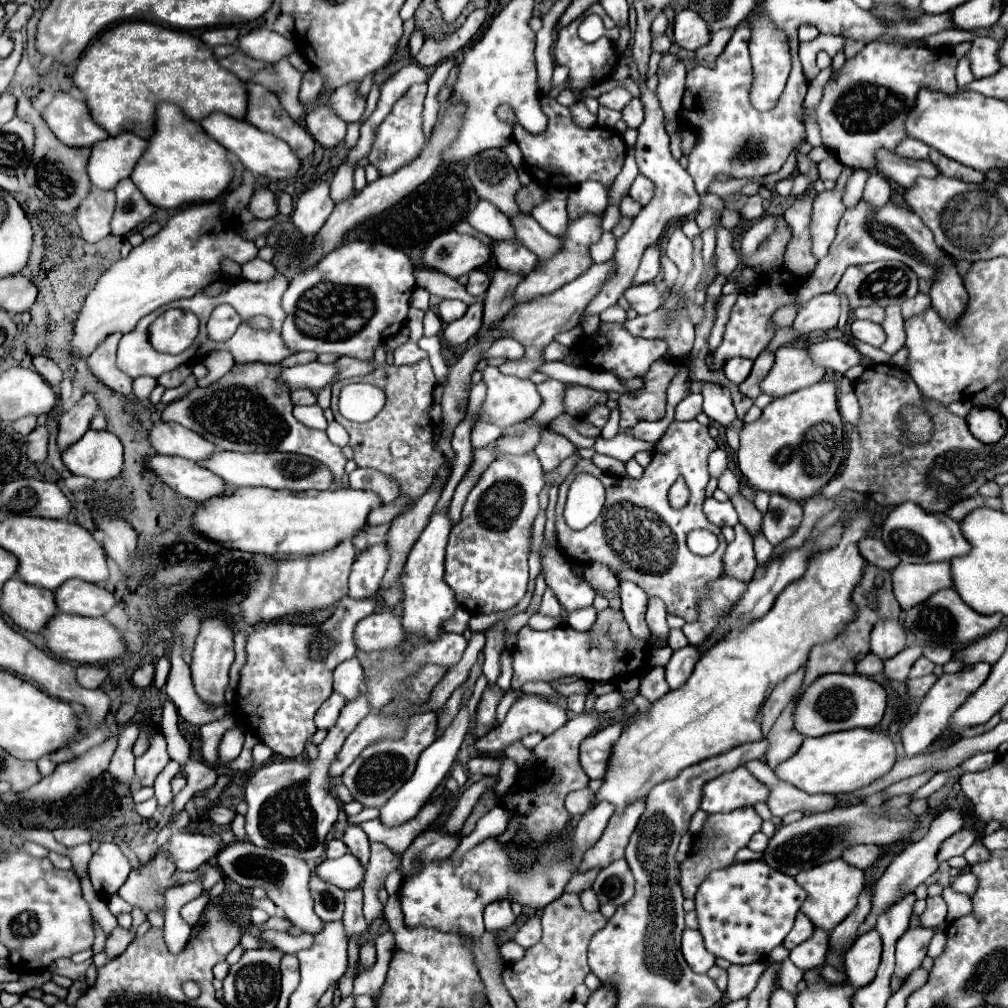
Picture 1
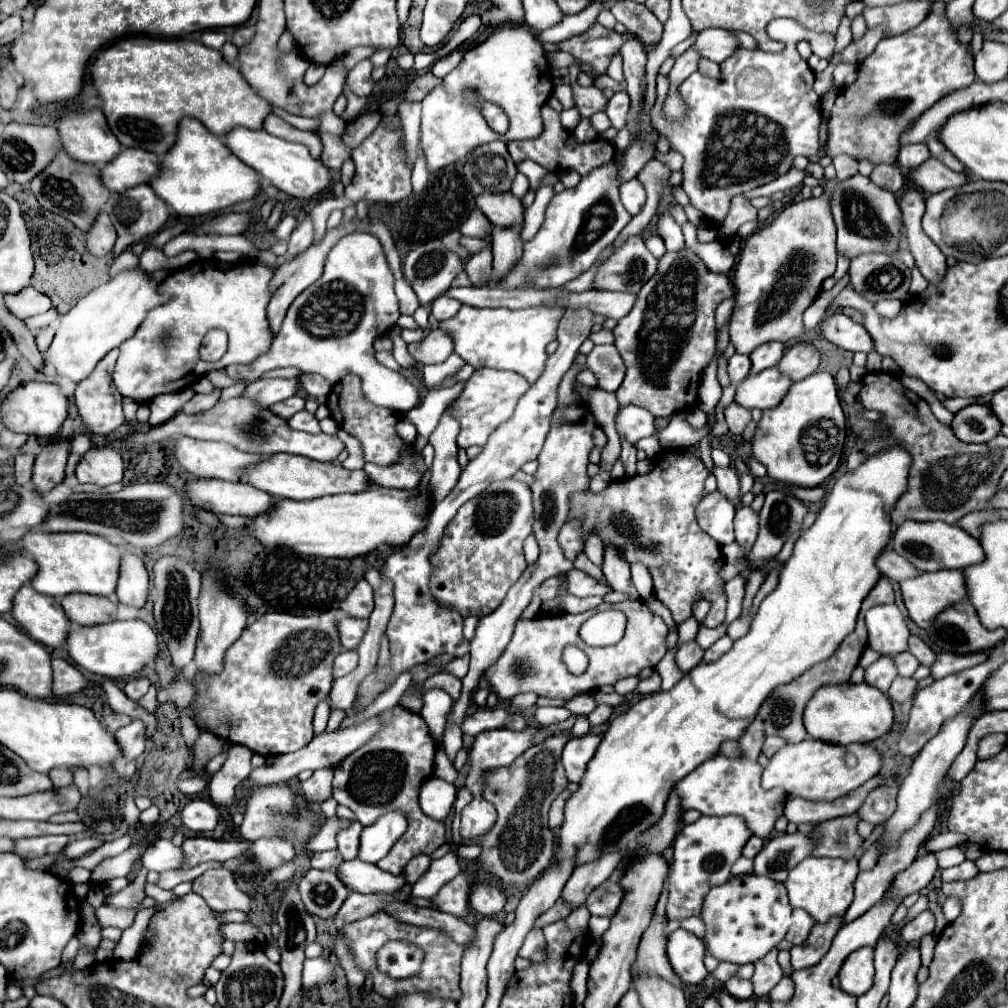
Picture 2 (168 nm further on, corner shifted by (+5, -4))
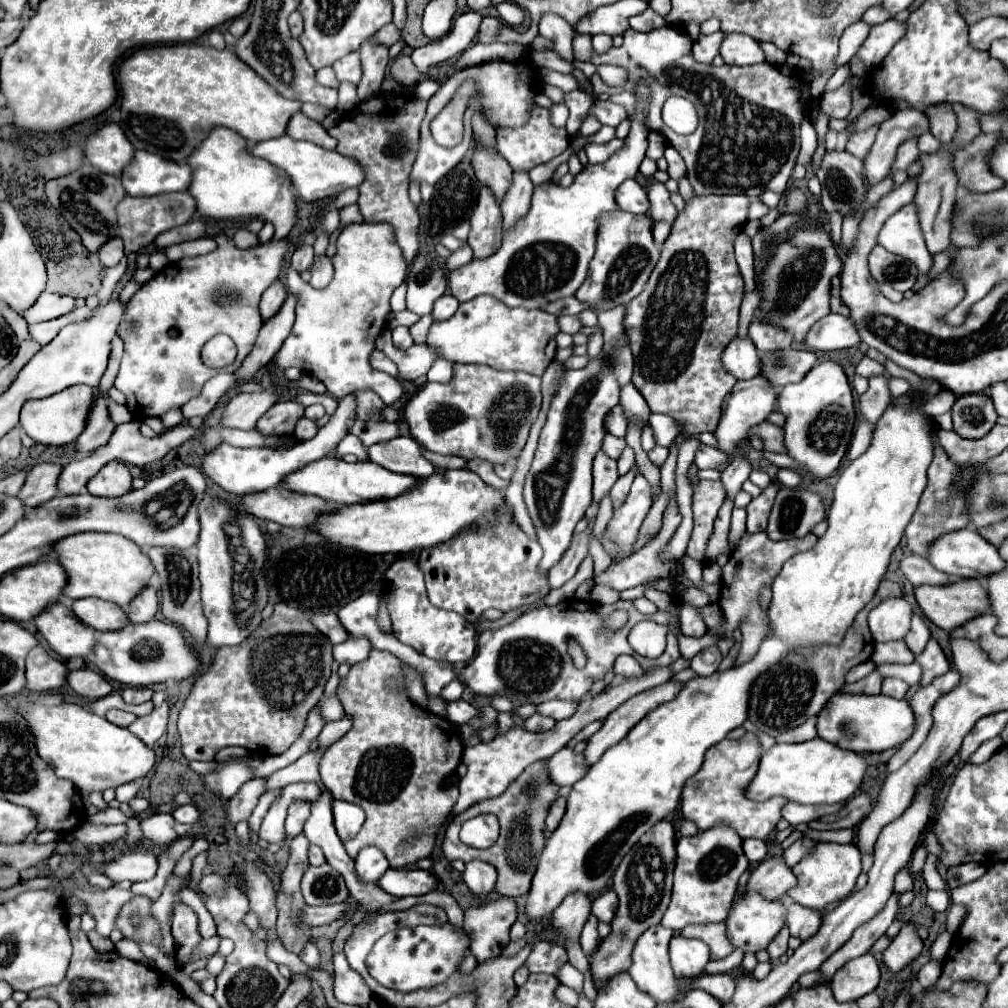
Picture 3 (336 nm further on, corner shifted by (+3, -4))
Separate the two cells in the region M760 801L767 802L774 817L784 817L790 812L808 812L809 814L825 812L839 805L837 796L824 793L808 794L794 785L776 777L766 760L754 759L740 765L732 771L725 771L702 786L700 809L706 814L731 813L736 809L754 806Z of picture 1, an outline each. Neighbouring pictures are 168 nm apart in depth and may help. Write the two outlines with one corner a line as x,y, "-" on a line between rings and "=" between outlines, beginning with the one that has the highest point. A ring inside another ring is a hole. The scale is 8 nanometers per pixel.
754,759
748,761
745,767
758,781
764,782
769,787
767,805
774,817
782,818
792,811
802,814
825,812
839,805
835,795
808,794
802,789
797,789
794,785
778,779
766,760
=
745,765
725,771
702,786
700,809
706,814
731,813
767,802
769,787
758,781

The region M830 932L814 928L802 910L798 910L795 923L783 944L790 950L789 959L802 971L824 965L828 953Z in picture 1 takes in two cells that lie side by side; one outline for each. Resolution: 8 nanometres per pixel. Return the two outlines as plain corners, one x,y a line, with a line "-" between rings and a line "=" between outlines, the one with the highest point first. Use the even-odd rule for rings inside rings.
798,910
794,926
790,933
788,933
786,939
784,939
783,944
788,948
788,950
794,949
796,945
800,945
800,943
807,941
808,938
814,934
814,931
815,928
812,921
808,919
807,915
805,915
802,910
=
815,928
814,934
804,943
790,950
789,959
802,971
809,971
824,965
828,953
830,932

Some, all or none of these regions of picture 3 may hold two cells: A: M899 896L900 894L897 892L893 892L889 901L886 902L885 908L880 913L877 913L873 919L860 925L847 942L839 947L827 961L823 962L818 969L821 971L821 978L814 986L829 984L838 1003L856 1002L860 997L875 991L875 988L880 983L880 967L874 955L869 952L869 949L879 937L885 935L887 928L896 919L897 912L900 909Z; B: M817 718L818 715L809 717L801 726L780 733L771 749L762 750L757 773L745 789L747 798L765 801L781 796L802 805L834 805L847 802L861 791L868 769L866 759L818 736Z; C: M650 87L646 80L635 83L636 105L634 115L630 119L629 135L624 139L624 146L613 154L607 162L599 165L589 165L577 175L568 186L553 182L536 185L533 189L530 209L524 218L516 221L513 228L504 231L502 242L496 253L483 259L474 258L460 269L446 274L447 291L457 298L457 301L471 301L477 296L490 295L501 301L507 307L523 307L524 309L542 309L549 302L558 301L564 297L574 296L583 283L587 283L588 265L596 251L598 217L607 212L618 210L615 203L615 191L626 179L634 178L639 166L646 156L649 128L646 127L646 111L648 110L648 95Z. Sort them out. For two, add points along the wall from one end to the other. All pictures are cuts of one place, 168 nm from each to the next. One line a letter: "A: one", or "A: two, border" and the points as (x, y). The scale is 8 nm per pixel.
A: two, border (868, 952), (847, 961), (830, 978), (829, 983)
B: two, border (818, 736), (801, 742), (777, 742)
C: one

